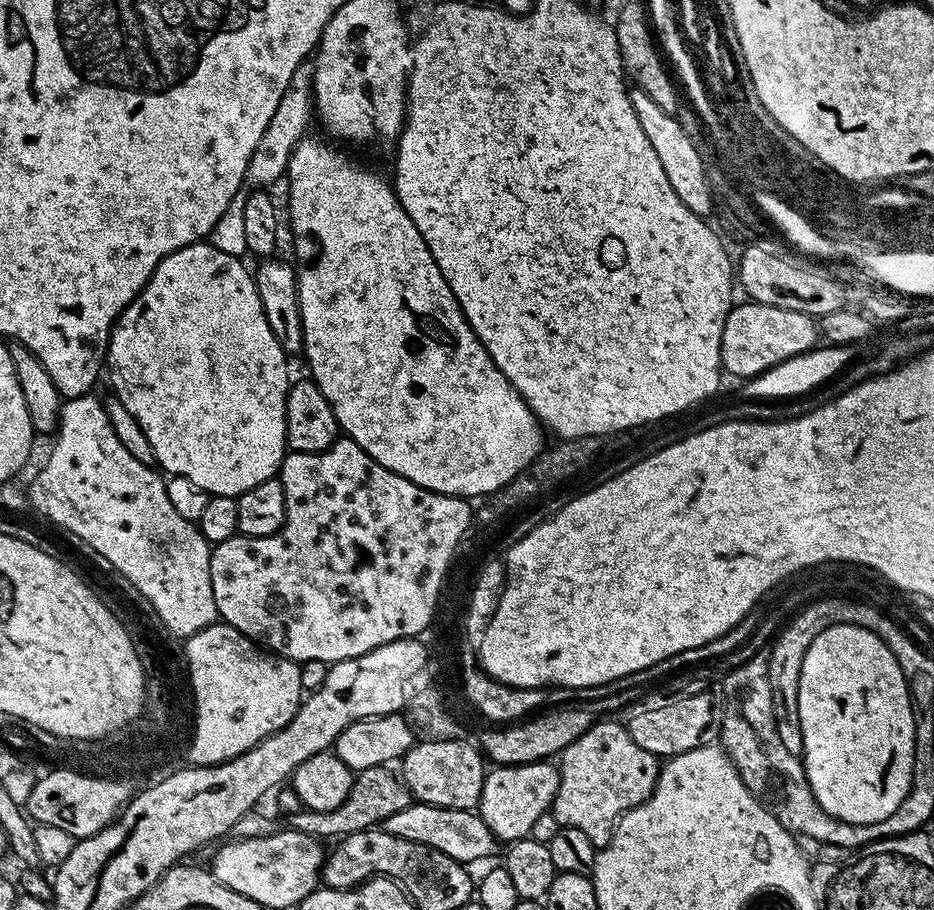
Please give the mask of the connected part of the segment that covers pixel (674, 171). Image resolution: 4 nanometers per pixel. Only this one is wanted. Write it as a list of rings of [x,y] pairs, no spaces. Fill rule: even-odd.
[[[633,87],[630,95],[634,114],[638,114],[638,123],[642,126],[646,138],[650,138],[650,146],[654,146],[654,151],[658,153],[658,162],[662,162],[662,170],[666,170],[666,178],[674,189],[674,194],[682,198],[682,206],[686,206],[686,210],[690,210],[694,215],[711,217],[714,205],[712,188],[708,185],[706,160],[700,157],[691,134],[675,120],[677,117],[673,113],[662,110],[662,106],[658,106],[658,102],[654,102],[654,98],[650,98],[650,94],[646,94],[641,88]]]

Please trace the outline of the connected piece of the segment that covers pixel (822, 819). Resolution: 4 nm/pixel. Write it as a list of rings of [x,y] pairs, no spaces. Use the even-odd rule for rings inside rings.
[[[784,752],[784,760],[773,759],[771,761],[768,773],[764,779],[764,790],[762,793],[762,803],[768,811],[778,818],[778,822],[787,832],[794,836],[806,835],[819,841],[825,839],[824,832],[820,827],[825,824],[826,827],[832,828],[832,837],[829,838],[828,844],[832,848],[852,848],[859,850],[865,848],[868,844],[876,844],[880,840],[890,840],[894,836],[911,836],[914,828],[908,825],[908,811],[910,810],[907,803],[898,806],[890,818],[882,822],[873,824],[851,824],[835,820],[830,814],[820,812],[818,802],[810,790],[810,782],[804,773],[804,761],[800,756],[795,756],[789,752]]]

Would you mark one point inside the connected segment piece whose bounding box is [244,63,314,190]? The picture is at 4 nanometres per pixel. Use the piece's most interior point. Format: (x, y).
(269, 162)

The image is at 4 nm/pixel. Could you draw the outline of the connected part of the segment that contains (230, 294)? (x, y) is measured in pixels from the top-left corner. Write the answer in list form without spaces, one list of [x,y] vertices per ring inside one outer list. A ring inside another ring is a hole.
[[[207,242],[187,244],[177,252],[171,252],[169,256],[161,258],[143,290],[124,307],[124,312],[113,324],[108,339],[106,380],[108,376],[109,382],[112,383],[111,391],[120,399],[122,406],[126,406],[126,410],[130,410],[134,418],[138,418],[138,426],[142,426],[142,434],[146,434],[146,439],[149,440],[156,455],[156,464],[169,477],[181,476],[182,479],[189,480],[194,487],[201,488],[208,496],[238,497],[246,490],[273,479],[279,473],[288,443],[286,398],[290,387],[289,357],[282,350],[282,346],[278,346],[278,338],[274,338],[270,330],[270,322],[266,322],[266,310],[256,289],[256,281],[244,262],[239,256],[222,254],[222,250],[214,250],[214,246]]]

